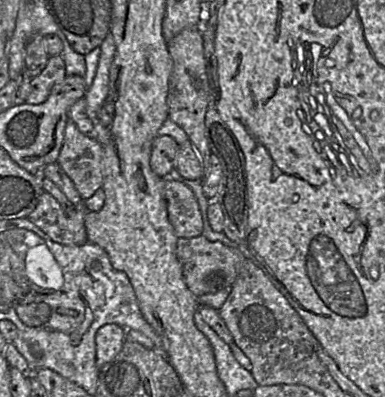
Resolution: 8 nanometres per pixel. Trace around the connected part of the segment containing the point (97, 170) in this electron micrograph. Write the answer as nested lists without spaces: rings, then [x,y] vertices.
[[[73,121],[65,126],[64,141],[56,163],[73,181],[81,199],[92,197],[103,185],[104,146],[82,134]]]

